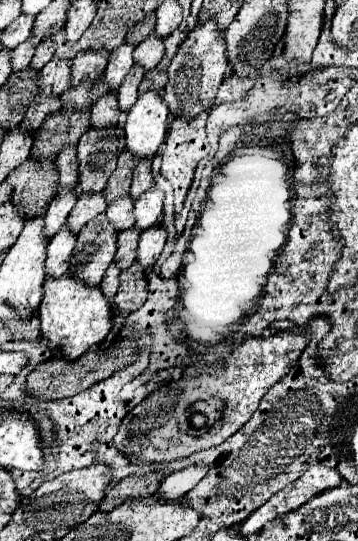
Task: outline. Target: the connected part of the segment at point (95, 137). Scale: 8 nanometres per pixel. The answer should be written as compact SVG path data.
M90 128L78 142L80 174L78 186L82 192L104 190L110 174L116 168L118 156L126 148L124 130L112 128Z

